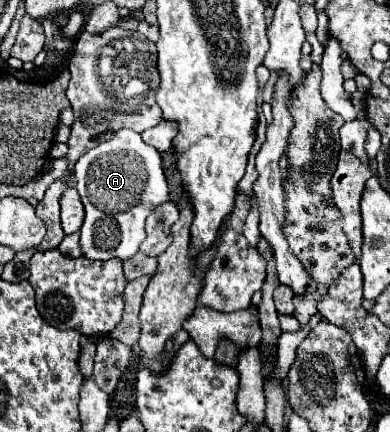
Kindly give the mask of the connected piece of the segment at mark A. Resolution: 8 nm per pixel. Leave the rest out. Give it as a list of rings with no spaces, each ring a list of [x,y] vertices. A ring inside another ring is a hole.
[[[119,130],[111,140],[85,152],[75,164],[75,186],[85,206],[85,222],[81,226],[81,252],[89,260],[129,260],[145,240],[145,218],[163,202],[169,200],[167,178],[161,168],[161,152],[141,140],[133,130]]]

